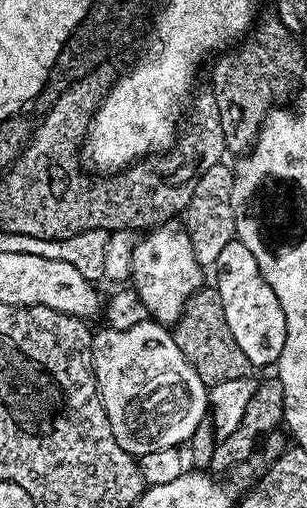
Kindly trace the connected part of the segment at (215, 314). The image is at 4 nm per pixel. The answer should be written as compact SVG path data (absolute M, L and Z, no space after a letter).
M204 285L200 287L197 293L193 293L193 297L189 297L189 301L183 310L183 315L173 324L173 334L177 349L183 351L183 356L187 358L189 365L193 365L197 377L201 377L201 381L206 383L208 388L221 385L221 381L246 379L253 371L249 357L245 357L245 352L242 351L241 345L237 345L237 340L233 338L233 333L229 330L229 321L225 321L225 305L221 305L218 290L214 286L210 286Z

